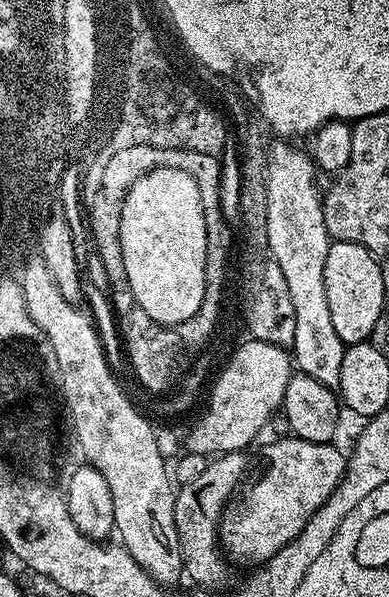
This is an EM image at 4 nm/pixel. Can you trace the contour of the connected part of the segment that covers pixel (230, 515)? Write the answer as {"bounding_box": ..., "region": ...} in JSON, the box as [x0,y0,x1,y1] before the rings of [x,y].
{"bounding_box":[220,435,346,566],"region":[[[291,435],[265,447],[264,470],[233,496],[220,516],[220,547],[233,566],[263,565],[306,527],[306,519],[330,499],[330,491],[334,491],[344,477],[346,457],[336,447],[332,443],[310,443]]]}

